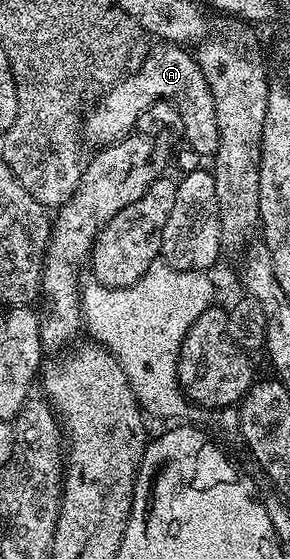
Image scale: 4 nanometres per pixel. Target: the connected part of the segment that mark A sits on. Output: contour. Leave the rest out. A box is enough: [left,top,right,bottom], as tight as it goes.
[82,43,220,157]

